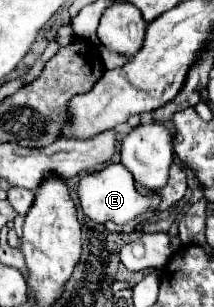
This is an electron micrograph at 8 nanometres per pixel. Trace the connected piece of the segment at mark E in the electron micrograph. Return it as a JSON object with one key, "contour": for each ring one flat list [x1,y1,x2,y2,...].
{"contour":[[111,164,99,172,83,176,79,180,79,200,81,200,83,214,97,224,105,224,105,222,127,224,127,222,143,216,147,210,157,210,161,204,161,196,157,192,145,194,145,196,139,194,135,188,133,176,121,164]]}

